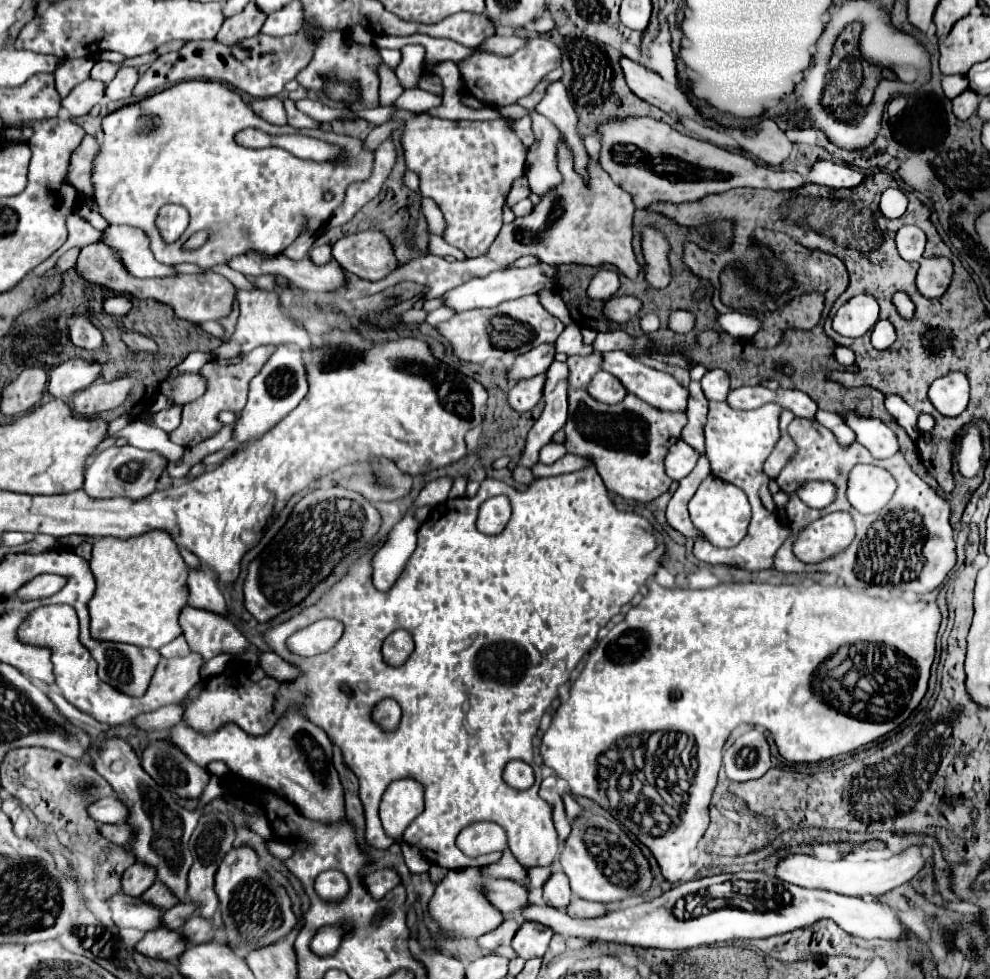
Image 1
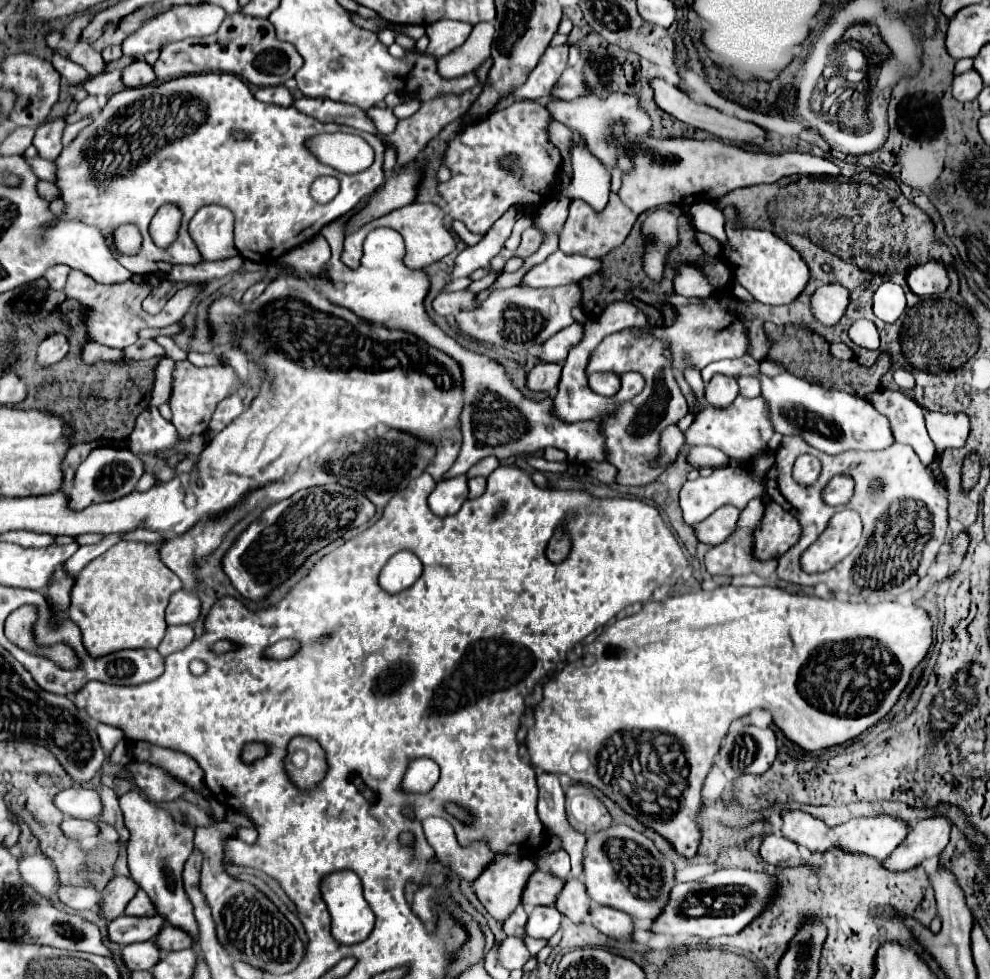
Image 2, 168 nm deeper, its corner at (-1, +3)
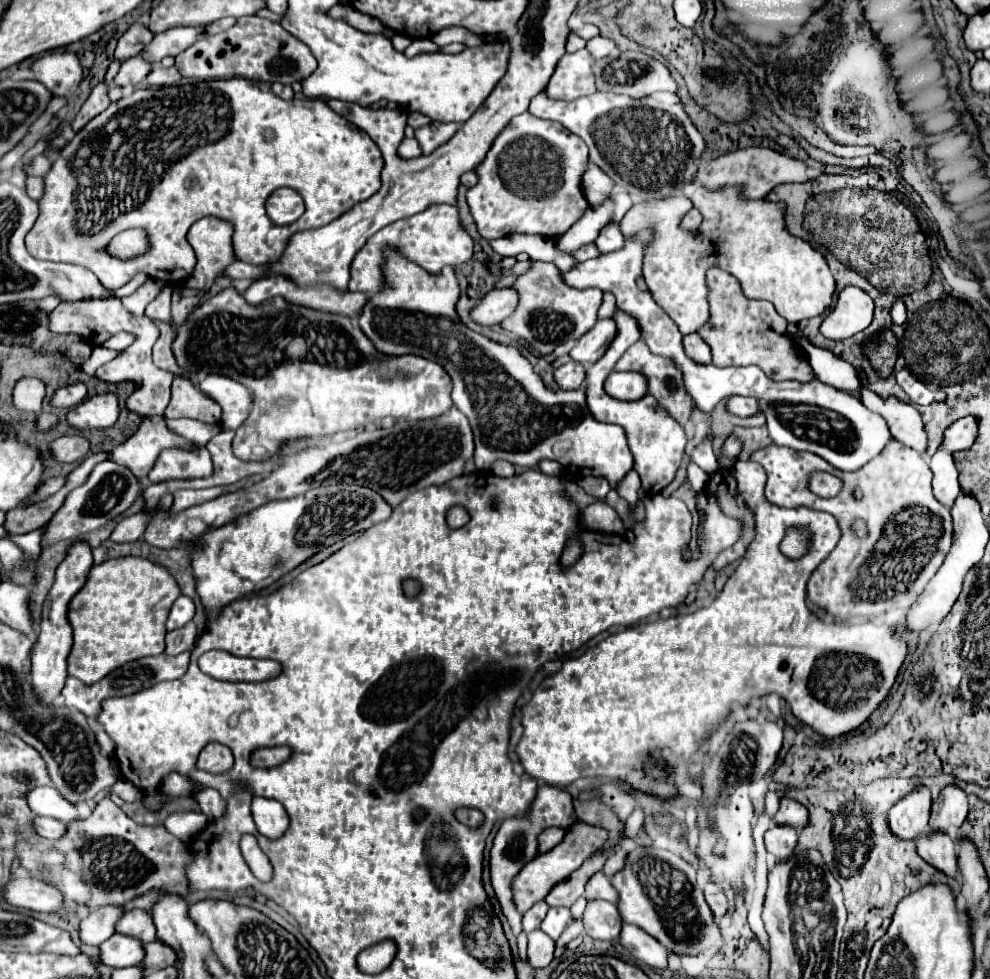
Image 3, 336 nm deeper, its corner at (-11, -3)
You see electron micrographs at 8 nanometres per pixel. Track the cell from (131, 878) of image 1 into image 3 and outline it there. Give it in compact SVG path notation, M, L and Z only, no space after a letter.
M106 906L106 908L100 908L96 912L90 912L80 922L78 932L80 932L82 944L100 946L104 940L108 940L114 934L114 926L122 914L124 914L124 910L118 906Z

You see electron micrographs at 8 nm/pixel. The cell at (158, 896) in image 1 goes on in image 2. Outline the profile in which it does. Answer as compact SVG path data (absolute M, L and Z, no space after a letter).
M138 890L124 912L128 916L152 916L156 914L156 906L152 906L152 900L148 900L148 894L144 894L144 890Z

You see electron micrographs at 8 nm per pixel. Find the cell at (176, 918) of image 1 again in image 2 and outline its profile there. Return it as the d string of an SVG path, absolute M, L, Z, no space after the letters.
M154 914L152 918L132 918L132 916L118 916L108 924L108 936L116 944L134 944L134 942L144 942L156 938L160 928L164 926L164 918L160 914Z

